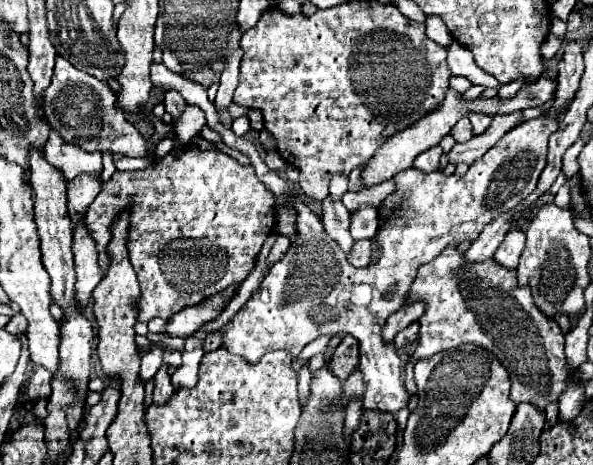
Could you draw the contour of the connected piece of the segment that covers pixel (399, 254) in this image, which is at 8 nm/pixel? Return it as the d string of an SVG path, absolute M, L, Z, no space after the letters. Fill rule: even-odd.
M162 63L152 65L152 81L154 85L162 83L168 89L178 91L190 105L198 105L206 113L208 127L216 129L228 147L248 155L256 175L268 185L276 201L290 201L298 211L298 239L290 245L290 251L270 267L260 289L254 291L242 309L220 329L222 347L232 355L244 357L248 363L256 363L268 351L286 351L290 355L298 355L304 345L318 339L320 335L346 333L356 337L360 343L360 365L368 383L364 407L386 413L396 413L400 407L404 407L408 393L404 389L400 357L396 355L394 345L382 337L386 319L396 311L396 307L404 305L420 265L430 263L446 247L476 239L488 223L512 211L536 189L538 177L546 163L548 137L556 131L558 121L538 117L514 127L504 135L504 139L500 139L500 143L496 143L496 147L488 149L484 157L472 163L464 177L448 177L438 171L424 173L414 167L396 173L392 177L396 189L378 207L380 229L372 239L372 251L378 253L378 259L376 263L358 269L352 267L336 243L324 235L322 219L316 217L290 191L288 183L264 163L254 143L236 137L232 129L218 121L214 103L210 103L202 85L168 71Z

